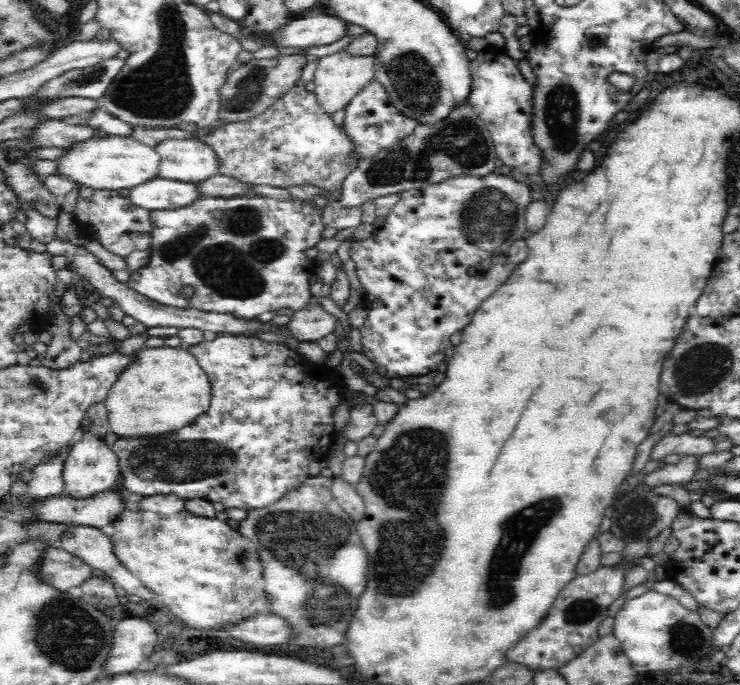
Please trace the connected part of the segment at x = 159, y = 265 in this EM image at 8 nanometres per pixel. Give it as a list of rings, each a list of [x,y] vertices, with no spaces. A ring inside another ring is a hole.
[[[242,196],[242,198],[209,198],[200,200],[199,203],[192,204],[190,208],[180,208],[177,210],[156,210],[152,211],[151,219],[153,224],[152,229],[152,244],[151,257],[147,266],[136,270],[131,274],[127,285],[136,290],[141,295],[147,296],[150,300],[155,300],[157,303],[173,306],[176,308],[192,307],[200,309],[204,312],[230,313],[238,318],[257,318],[259,314],[266,311],[277,311],[280,308],[292,308],[300,310],[306,306],[306,302],[310,300],[312,292],[310,291],[310,274],[320,273],[321,267],[318,261],[306,255],[310,248],[314,248],[323,238],[322,232],[326,228],[326,208],[325,205],[318,199],[313,202],[308,200],[300,200],[300,198],[254,198],[251,196]],[[190,285],[195,289],[195,293],[191,298],[185,298],[179,294],[183,286]]]

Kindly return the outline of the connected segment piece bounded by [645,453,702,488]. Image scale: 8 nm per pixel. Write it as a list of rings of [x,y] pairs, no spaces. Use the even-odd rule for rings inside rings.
[[[680,454],[679,462],[665,464],[645,474],[645,483],[651,488],[661,484],[682,484],[696,479],[702,454]]]

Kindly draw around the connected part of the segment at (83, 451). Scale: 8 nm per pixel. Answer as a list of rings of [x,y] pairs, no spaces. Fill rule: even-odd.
[[[79,434],[74,447],[71,448],[71,454],[67,456],[63,479],[65,482],[64,497],[74,500],[90,499],[101,492],[119,486],[121,470],[118,457],[105,440],[88,434]]]

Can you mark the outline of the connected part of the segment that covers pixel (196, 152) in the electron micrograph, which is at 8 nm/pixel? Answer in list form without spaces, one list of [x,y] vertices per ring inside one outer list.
[[[199,139],[196,140],[168,140],[158,146],[160,157],[164,158],[164,164],[160,164],[160,178],[167,177],[170,180],[182,180],[192,182],[204,182],[220,174],[220,162],[216,150],[212,146]]]

